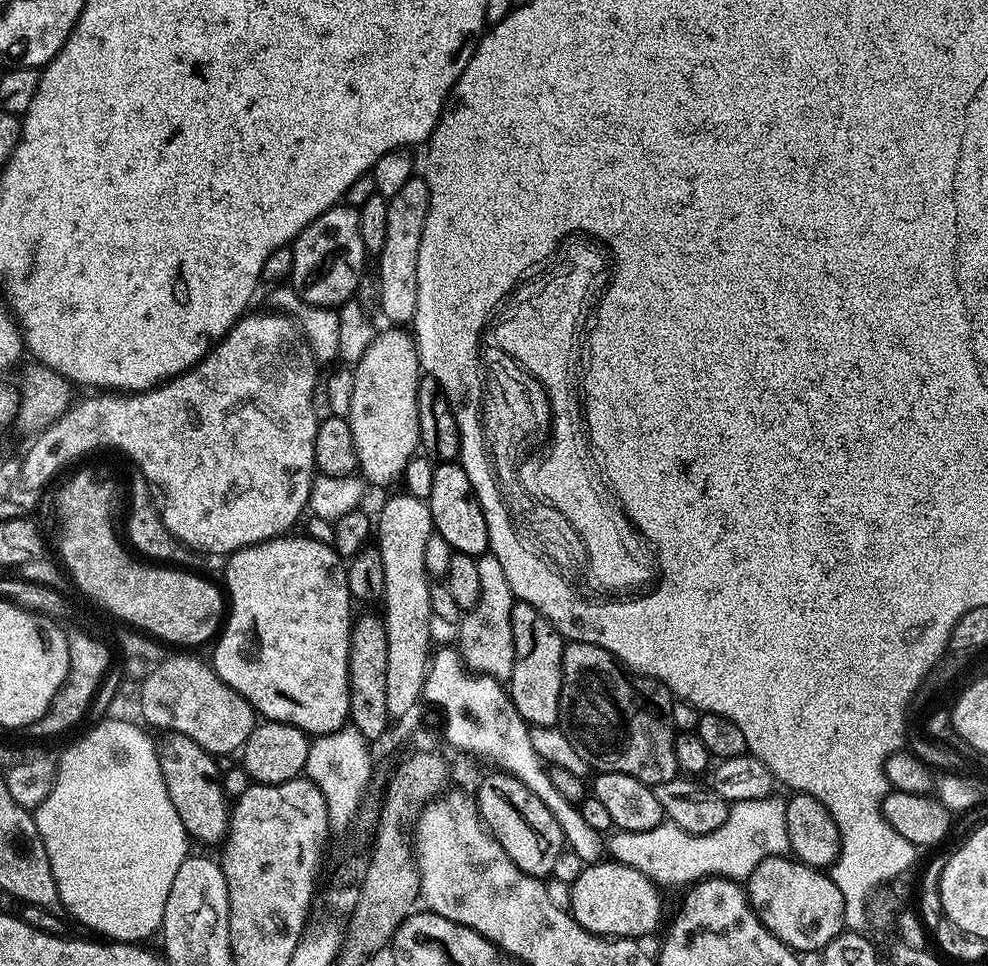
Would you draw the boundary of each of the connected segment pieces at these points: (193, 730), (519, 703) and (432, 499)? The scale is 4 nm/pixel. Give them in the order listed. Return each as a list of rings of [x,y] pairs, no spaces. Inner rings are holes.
[[[172,656],[164,658],[151,669],[151,672],[141,683],[142,714],[145,725],[153,724],[159,730],[186,734],[186,738],[194,738],[198,746],[202,746],[213,754],[236,754],[243,749],[250,738],[253,728],[258,723],[257,713],[248,705],[246,698],[238,694],[213,670],[211,663],[199,660],[196,656]]]
[[[516,600],[510,610],[510,630],[514,638],[514,670],[512,677],[506,681],[506,689],[511,697],[512,704],[517,708],[518,714],[529,726],[553,727],[560,718],[560,691],[562,690],[562,654],[566,643],[560,631],[534,606]]]
[[[440,462],[435,467],[426,495],[435,535],[441,536],[453,553],[473,558],[485,555],[489,551],[486,518],[466,470],[458,462]]]

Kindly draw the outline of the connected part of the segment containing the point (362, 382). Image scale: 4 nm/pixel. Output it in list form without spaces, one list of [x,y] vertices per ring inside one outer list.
[[[400,326],[377,331],[369,348],[354,365],[354,394],[350,394],[346,419],[354,434],[359,471],[369,485],[398,479],[420,448],[418,386],[422,369],[416,341],[404,331]]]

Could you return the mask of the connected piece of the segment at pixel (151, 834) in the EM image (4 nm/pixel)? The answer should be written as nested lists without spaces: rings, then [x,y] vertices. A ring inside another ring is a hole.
[[[109,718],[102,719],[101,724],[96,724],[81,740],[76,740],[61,756],[58,756],[56,765],[56,785],[50,794],[35,809],[34,815],[38,834],[45,844],[49,864],[52,867],[54,882],[57,884],[59,903],[65,908],[78,923],[84,928],[89,928],[92,933],[100,938],[107,938],[112,942],[144,942],[147,936],[152,936],[161,931],[166,910],[166,898],[170,898],[170,885],[178,875],[178,866],[182,866],[184,859],[190,855],[190,837],[188,831],[182,826],[182,818],[178,818],[178,810],[174,810],[174,802],[170,802],[170,794],[166,790],[166,782],[162,778],[162,770],[158,766],[156,757],[156,744],[151,740],[145,729],[139,724],[114,721]]]

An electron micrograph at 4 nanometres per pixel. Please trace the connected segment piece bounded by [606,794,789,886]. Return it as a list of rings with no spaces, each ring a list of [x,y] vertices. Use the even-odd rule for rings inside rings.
[[[769,794],[732,804],[726,814],[726,822],[705,836],[692,836],[670,819],[654,826],[654,830],[613,831],[606,840],[607,855],[617,862],[626,862],[634,870],[646,872],[657,886],[688,886],[705,878],[747,881],[758,862],[767,856],[783,856],[789,851],[786,830],[788,801],[783,795],[776,795]]]

